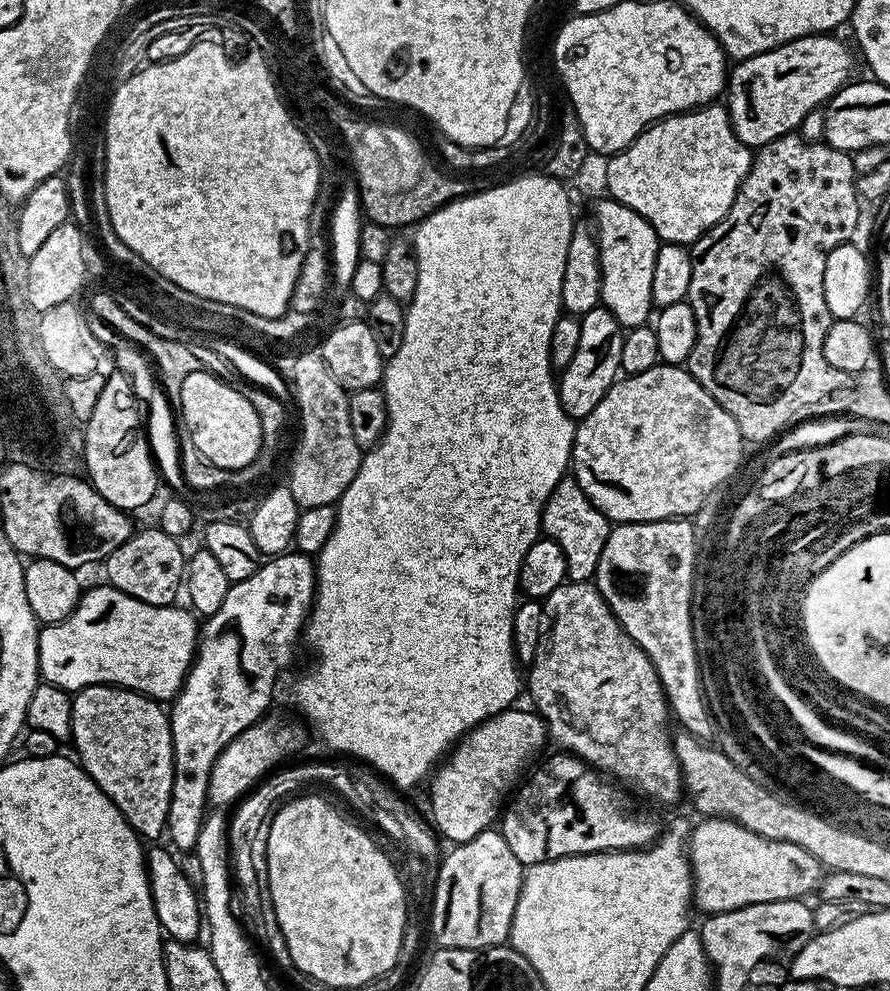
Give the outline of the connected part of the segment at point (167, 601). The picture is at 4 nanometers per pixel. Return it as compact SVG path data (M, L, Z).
M159 526L133 531L132 537L118 550L114 550L108 559L103 561L102 569L107 583L112 587L146 602L150 606L175 605L175 595L182 585L186 561L178 550L176 538L166 534Z

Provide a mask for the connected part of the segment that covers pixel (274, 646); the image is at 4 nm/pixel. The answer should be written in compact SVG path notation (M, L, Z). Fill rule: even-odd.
M289 550L283 556L265 559L249 580L233 583L222 606L218 606L215 614L203 621L192 668L184 679L184 685L180 687L180 693L170 704L174 774L166 836L167 839L172 839L173 849L195 849L200 828L204 825L206 809L209 807L210 770L224 747L250 725L259 722L269 711L268 703L272 700L276 675L283 668L290 667L296 656L296 643L301 643L304 626L308 623L308 614L312 610L315 590L316 570L313 561L303 552Z

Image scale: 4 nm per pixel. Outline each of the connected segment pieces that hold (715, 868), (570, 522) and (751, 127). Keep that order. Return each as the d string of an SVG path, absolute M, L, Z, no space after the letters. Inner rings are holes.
M704 818L701 824L691 829L688 838L688 862L692 866L692 891L694 904L704 914L729 912L751 904L765 904L779 900L799 900L807 897L807 892L815 893L822 879L822 865L802 846L790 842L767 840L754 830L746 830L733 820L723 818Z
M565 478L554 486L540 519L543 535L562 546L566 558L567 579L572 582L588 582L596 575L599 555L606 544L610 521L593 506L590 498L576 484L575 479Z
M817 34L814 36L800 36L797 40L791 40L785 44L780 44L776 48L771 48L765 52L759 52L757 56L751 56L745 60L739 61L735 65L736 69L731 69L730 75L726 80L726 107L728 110L729 122L732 124L732 130L741 144L745 144L747 148L753 150L766 146L770 142L774 142L774 138L782 138L783 136L795 133L800 127L800 123L806 118L806 114L810 114L810 110L821 107L825 102L832 99L832 95L849 83L852 72L852 52L836 37L836 34Z

